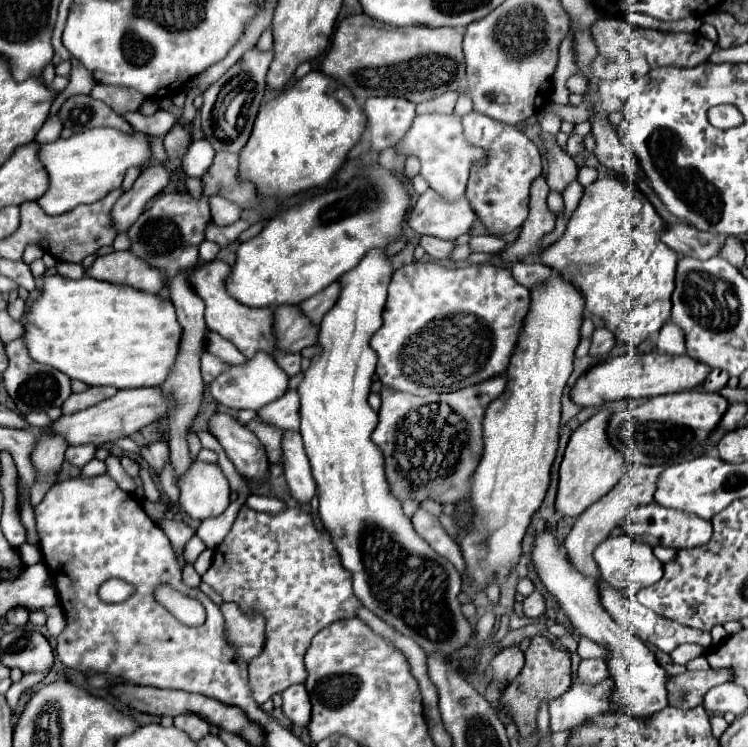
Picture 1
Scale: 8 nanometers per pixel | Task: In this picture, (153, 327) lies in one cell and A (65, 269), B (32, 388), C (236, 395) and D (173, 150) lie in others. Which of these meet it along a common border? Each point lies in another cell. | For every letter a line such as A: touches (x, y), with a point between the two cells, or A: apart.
A: touches (70, 277)
B: touches (43, 363)
C: apart
D: apart

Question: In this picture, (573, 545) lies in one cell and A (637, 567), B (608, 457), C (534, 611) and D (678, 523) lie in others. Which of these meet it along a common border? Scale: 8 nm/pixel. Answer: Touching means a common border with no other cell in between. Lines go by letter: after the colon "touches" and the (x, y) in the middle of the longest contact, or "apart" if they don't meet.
A: touches (593, 556)
B: touches (606, 493)
C: apart
D: touches (631, 509)

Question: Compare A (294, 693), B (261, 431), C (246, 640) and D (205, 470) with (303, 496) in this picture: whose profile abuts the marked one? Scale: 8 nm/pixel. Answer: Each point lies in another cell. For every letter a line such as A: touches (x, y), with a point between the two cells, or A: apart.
A: apart
B: touches (281, 448)
C: apart
D: apart

